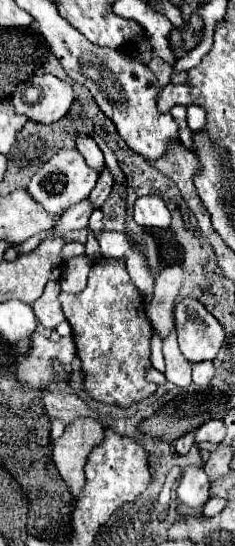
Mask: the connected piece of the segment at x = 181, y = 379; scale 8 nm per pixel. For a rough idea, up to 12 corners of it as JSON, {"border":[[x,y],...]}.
{"border":[[175,333],[163,341],[167,381],[191,385],[193,363],[179,351]]}

